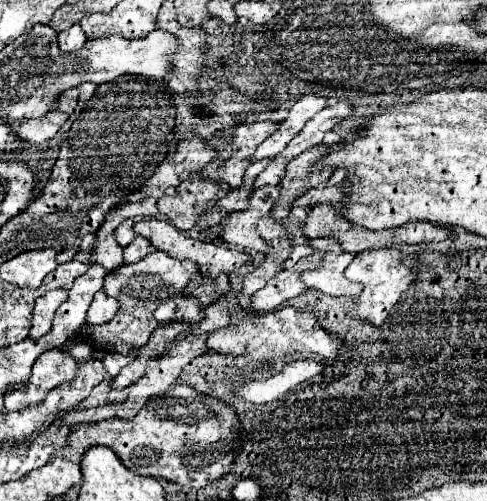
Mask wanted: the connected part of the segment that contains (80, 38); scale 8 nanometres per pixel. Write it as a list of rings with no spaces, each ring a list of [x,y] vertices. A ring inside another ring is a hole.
[[[74,24],[72,28],[58,34],[58,42],[60,42],[60,48],[64,52],[74,52],[86,44],[86,34],[80,28],[80,24]]]

